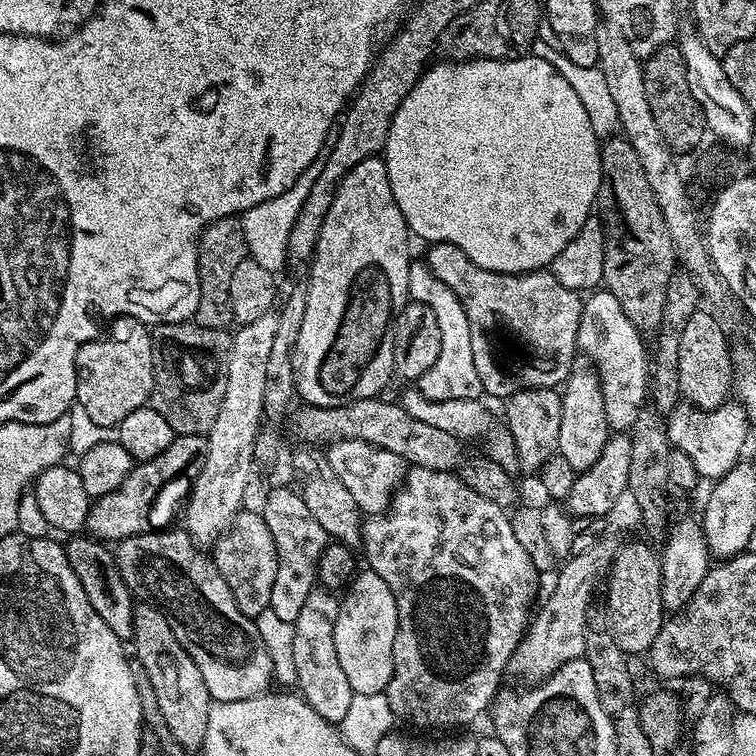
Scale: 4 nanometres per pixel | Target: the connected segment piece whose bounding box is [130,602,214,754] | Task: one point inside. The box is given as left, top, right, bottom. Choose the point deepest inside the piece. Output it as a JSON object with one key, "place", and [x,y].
{"place":[182,696]}

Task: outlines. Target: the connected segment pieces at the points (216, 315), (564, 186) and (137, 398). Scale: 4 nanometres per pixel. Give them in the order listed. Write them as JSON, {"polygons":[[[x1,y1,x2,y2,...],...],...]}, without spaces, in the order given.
{"polygons":[[[223,216,207,224,200,233,197,243,198,250,198,306,196,307,195,323,207,328,233,327,232,307,230,306,230,282,238,262,249,259,246,246,244,225,236,216]],[[531,54,507,60,477,58,443,63,433,63,417,80,410,94,406,94,394,114,394,122,390,122,390,134,382,153,394,202,398,202,398,210,402,210,409,233,413,237,421,236,424,242,458,246,458,250,462,250,470,262,491,272,535,272,547,269,554,257,562,254,562,246,566,246,566,242,570,242,570,238,582,230,582,222,586,222,586,218,593,215,597,207,596,196,599,194,600,179,603,178,600,161,602,140,591,126,584,99,576,95,573,87,550,62]],[[118,316,111,321,108,336,86,342,76,355,75,403,90,414,98,426,115,428,126,414,145,407,152,399,152,333,144,321,133,316]]]}

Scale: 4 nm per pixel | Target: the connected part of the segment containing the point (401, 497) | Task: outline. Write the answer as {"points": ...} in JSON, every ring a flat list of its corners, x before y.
{"points":[[412,466,407,469,402,483,395,489,387,513,377,515,363,525,362,556,363,552,368,559,367,567,390,586,394,602,398,606,398,634,394,638,394,674,390,678,386,693,393,717,397,721,409,720,420,728,460,728,463,724,464,727,471,725,472,720,478,718,478,714,493,707,501,691,500,679,506,676,512,652,520,644,520,639,530,624,532,599,536,596,538,573,526,550,522,550,518,538,514,538,509,513,494,506,494,502,487,498,482,498,482,494,474,494,474,490,470,490,470,486,466,486,466,482,462,482,459,475,452,472,431,472]]}

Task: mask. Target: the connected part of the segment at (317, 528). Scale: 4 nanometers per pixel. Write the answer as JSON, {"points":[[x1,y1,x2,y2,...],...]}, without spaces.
{"points":[[272,486,269,489,262,515,274,537,274,550,278,550,278,578,274,578,270,608,278,614,278,618,282,618,282,622,295,624,306,598,310,598,312,589,317,587,320,559,330,543,330,537,310,514,309,507,295,487]]}

